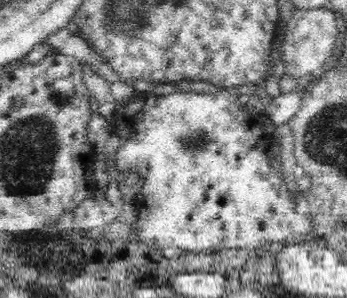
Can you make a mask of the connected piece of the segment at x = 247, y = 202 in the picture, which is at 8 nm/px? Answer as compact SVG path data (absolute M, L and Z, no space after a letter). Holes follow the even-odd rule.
M220 89L219 92L211 94L211 92L199 94L197 92L178 90L172 94L156 95L150 93L150 97L145 93L140 95L141 99L145 100L145 105L133 116L128 116L120 109L125 110L125 103L116 108L116 128L114 132L122 140L121 146L115 152L115 166L117 172L138 172L143 178L143 188L139 192L137 198L133 200L133 205L138 210L138 217L136 223L132 225L134 234L133 237L138 239L138 242L151 242L155 244L155 248L163 248L163 246L175 246L181 250L191 250L191 252L219 252L219 250L229 250L229 248L244 248L251 250L263 246L265 242L281 242L283 244L301 244L301 242L316 242L318 239L312 236L313 225L311 225L311 215L298 214L295 209L295 202L293 202L293 194L289 192L289 188L285 187L285 180L281 171L273 170L273 166L269 164L269 154L275 146L275 136L265 132L265 118L267 114L260 111L252 110L248 105L245 106L239 103L237 94L229 89ZM309 235L310 240L304 240L304 237Z

